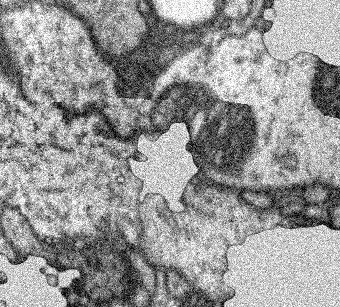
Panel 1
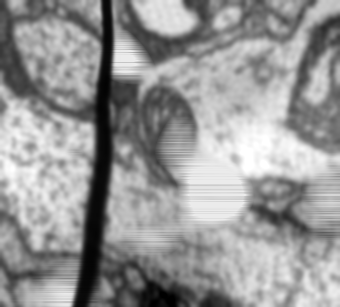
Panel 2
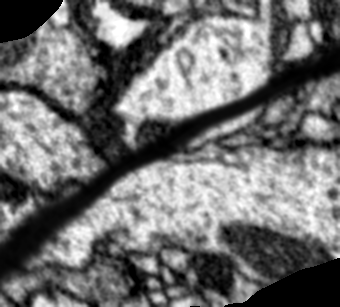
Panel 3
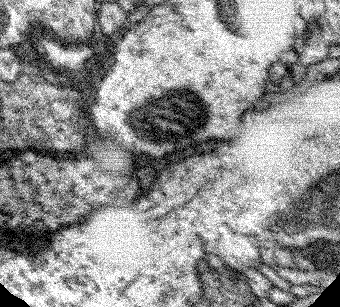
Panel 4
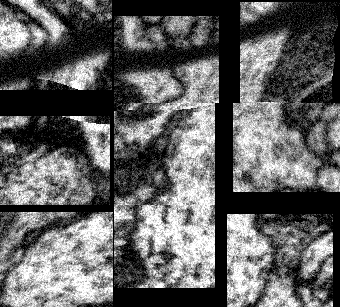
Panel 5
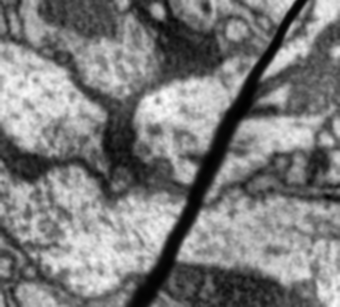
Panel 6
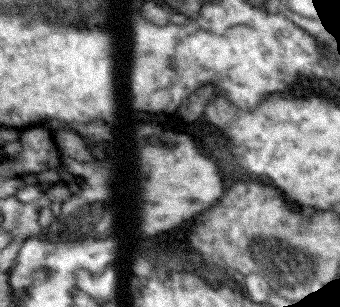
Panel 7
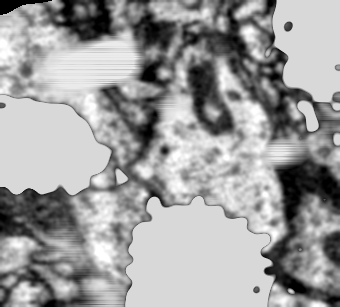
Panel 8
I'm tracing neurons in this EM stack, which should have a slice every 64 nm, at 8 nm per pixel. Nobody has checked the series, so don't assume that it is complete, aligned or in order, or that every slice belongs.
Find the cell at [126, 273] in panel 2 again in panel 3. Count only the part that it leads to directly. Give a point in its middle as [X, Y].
[178, 260]

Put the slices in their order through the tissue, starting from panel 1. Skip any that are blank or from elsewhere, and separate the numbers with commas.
1, 2, 3, 4, 5, 6, 7, 8

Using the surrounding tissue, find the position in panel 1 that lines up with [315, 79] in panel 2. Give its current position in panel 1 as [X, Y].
[325, 71]

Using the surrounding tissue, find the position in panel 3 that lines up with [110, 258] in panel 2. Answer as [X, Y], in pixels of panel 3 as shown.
[145, 250]

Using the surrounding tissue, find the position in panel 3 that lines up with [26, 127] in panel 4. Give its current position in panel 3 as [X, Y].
[43, 74]

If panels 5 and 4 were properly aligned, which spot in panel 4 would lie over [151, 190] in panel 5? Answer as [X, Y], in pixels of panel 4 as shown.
[135, 195]

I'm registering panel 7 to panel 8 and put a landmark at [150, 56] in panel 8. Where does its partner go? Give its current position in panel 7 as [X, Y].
[63, 178]

